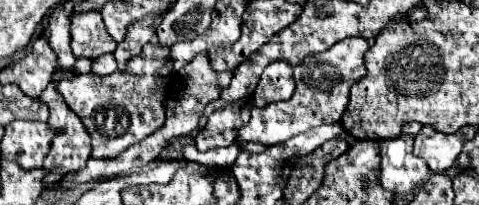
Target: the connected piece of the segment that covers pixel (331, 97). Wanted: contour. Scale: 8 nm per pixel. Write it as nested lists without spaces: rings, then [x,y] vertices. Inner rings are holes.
[[[347,38],[337,42],[333,48],[307,56],[299,66],[295,66],[293,76],[297,82],[297,90],[291,100],[267,104],[265,108],[253,108],[249,124],[239,130],[239,142],[259,142],[271,146],[275,142],[289,140],[301,132],[317,128],[321,124],[339,122],[343,110],[349,102],[351,86],[363,78],[365,64],[363,54],[369,44],[363,38]]]

